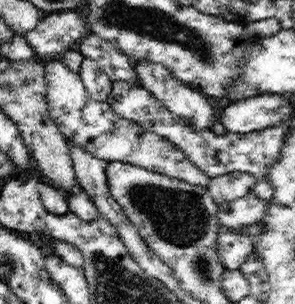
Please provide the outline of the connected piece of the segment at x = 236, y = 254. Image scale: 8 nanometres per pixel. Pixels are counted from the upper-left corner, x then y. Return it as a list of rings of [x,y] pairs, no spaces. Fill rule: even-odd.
[[[222,231],[217,236],[217,248],[220,252],[220,260],[227,270],[239,270],[247,256],[253,254],[254,247],[249,235]]]

